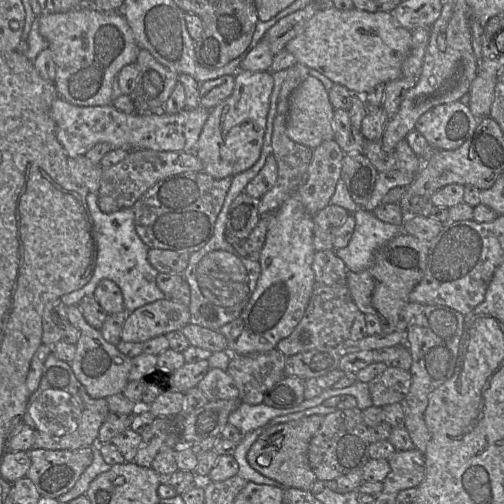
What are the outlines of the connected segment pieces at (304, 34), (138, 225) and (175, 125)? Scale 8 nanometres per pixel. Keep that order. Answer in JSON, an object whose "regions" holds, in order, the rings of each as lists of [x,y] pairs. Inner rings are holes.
{"regions":[[[[322,5],[285,49],[298,63],[363,96],[401,75],[403,61],[411,48],[411,36],[412,32],[398,25],[390,12],[338,10],[332,5]]],[[[204,171],[186,172],[158,181],[134,204],[135,228],[150,249],[192,254],[210,240],[232,177],[215,179]]],[[[58,97],[52,104],[51,117],[56,123],[56,137],[70,158],[86,155],[98,143],[108,143],[113,149],[154,150],[173,152],[194,152],[210,110],[198,106],[193,110],[184,109],[175,114],[125,114],[109,104],[106,106],[77,106]]]]}

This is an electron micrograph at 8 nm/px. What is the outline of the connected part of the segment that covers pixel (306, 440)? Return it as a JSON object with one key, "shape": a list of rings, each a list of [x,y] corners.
{"shape":[[[311,415],[281,423],[265,430],[247,453],[249,465],[265,477],[279,482],[286,488],[311,491],[317,477],[310,467],[308,449],[323,419],[324,416]]]}

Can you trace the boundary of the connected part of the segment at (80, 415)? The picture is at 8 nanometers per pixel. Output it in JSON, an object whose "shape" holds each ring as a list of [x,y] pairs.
{"shape":[[[52,352],[45,360],[38,388],[29,396],[22,421],[34,430],[33,448],[79,449],[98,444],[99,430],[109,413],[106,398],[92,398],[75,376],[70,364],[58,359]]]}

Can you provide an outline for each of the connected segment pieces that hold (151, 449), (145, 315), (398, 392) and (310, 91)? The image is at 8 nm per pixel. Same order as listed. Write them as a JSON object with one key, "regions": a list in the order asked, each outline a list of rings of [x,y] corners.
{"regions":[[[[182,415],[178,417],[155,417],[142,435],[134,463],[151,468],[152,462],[162,448],[176,449],[182,444]]],[[[169,298],[161,299],[128,313],[121,340],[144,343],[154,337],[182,330],[190,324],[190,317],[188,306]]],[[[389,365],[386,370],[369,383],[372,406],[383,408],[402,400],[411,387],[411,373]]],[[[308,76],[290,97],[286,133],[296,143],[315,148],[323,141],[334,139],[334,111],[323,84],[315,77]]]]}

